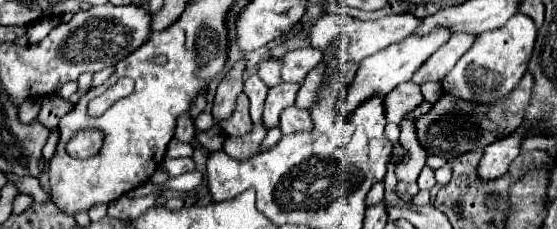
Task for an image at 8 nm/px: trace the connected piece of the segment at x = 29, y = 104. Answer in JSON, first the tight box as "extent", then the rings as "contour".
{"extent":[18,99,42,123],"contour":[[[28,99],[24,105],[20,105],[20,113],[18,113],[20,121],[32,123],[40,113],[40,105],[42,105],[42,99]]]}

